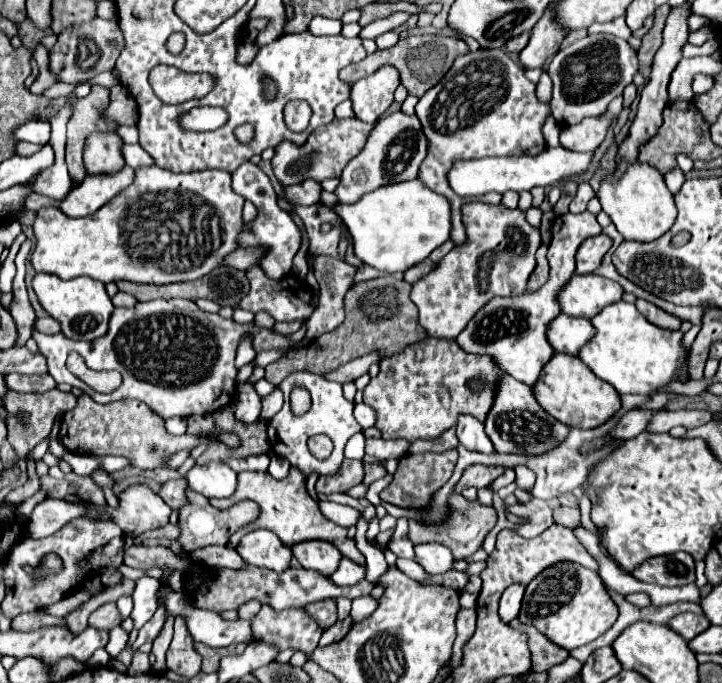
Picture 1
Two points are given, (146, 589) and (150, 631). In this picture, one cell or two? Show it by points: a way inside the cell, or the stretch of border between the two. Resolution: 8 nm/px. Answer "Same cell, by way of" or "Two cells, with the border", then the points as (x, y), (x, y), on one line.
Two cells, with the border (139, 629), (141, 629), (153, 617), (153, 614), (155, 613), (155, 610), (157, 610), (158, 607)

